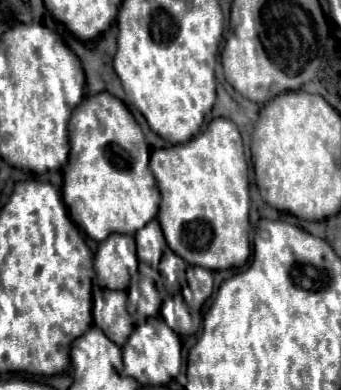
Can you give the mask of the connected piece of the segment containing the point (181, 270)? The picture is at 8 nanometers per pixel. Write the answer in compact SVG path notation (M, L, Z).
M173 251L161 253L159 271L169 285L175 284L175 278L185 278L186 268L187 264Z

